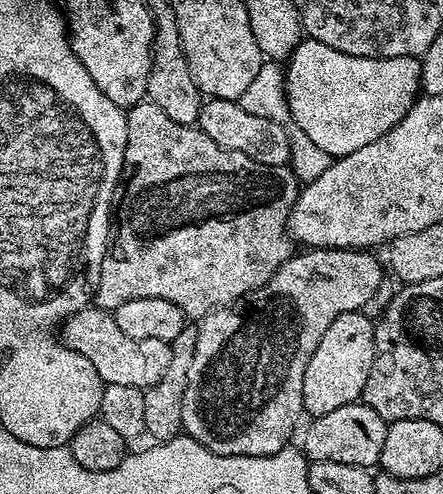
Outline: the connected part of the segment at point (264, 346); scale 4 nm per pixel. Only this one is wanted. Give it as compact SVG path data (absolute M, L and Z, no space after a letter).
M307 248L303 253L292 254L257 290L245 294L240 300L234 300L228 308L219 308L208 316L202 317L198 325L197 350L193 350L193 366L189 366L185 398L181 402L181 418L183 419L183 432L194 438L201 446L205 446L213 454L222 456L268 456L277 454L277 450L288 447L292 443L291 435L299 424L299 419L304 419L303 399L301 398L301 382L305 382L305 366L309 366L309 358L313 358L313 350L317 350L317 342L321 342L321 334L329 330L333 318L346 312L363 310L367 301L375 296L381 287L379 281L379 260L367 250L358 248Z

